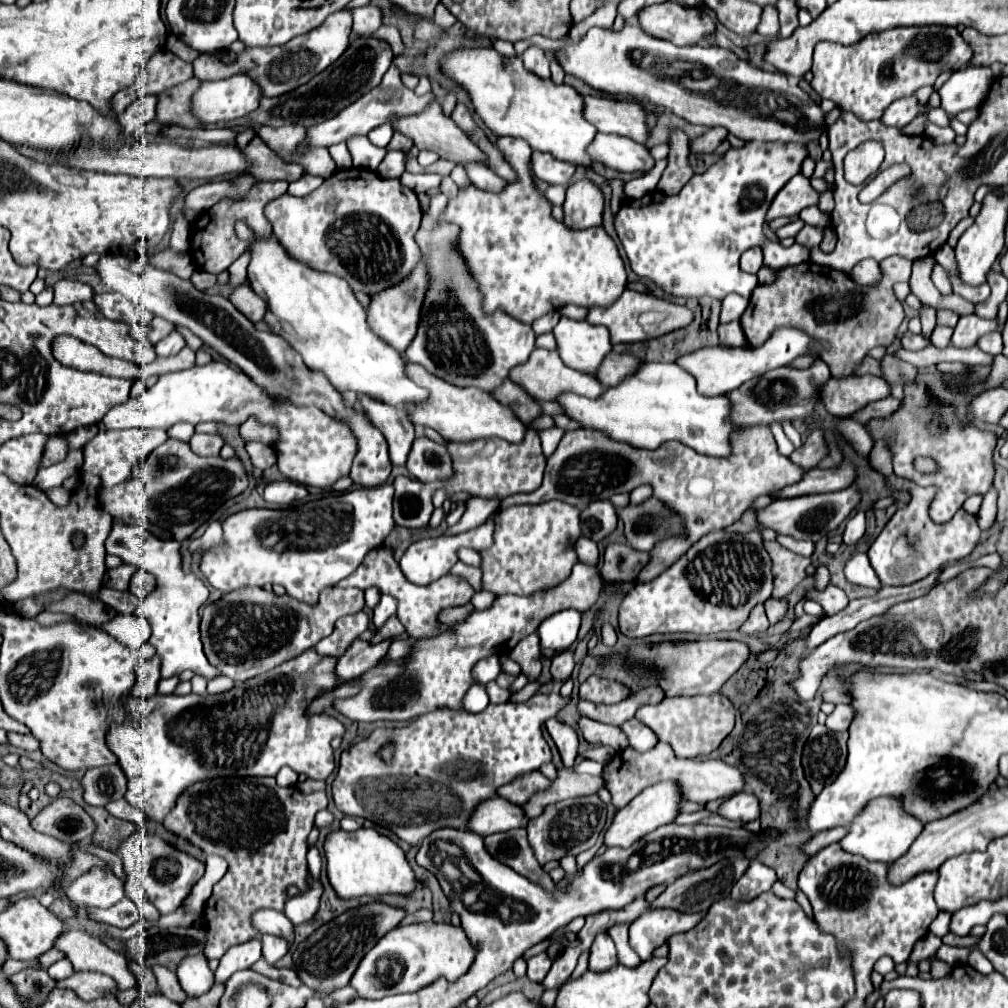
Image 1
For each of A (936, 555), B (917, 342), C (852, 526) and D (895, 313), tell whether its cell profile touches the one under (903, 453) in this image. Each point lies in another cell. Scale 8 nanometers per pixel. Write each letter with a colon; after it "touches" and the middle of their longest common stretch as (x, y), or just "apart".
A: touches (932, 502)
B: apart
C: apart
D: apart

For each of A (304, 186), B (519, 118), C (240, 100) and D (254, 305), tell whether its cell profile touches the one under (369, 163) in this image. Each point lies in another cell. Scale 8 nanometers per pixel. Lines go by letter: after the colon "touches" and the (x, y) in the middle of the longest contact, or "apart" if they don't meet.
A: apart
B: apart
C: apart
D: apart

